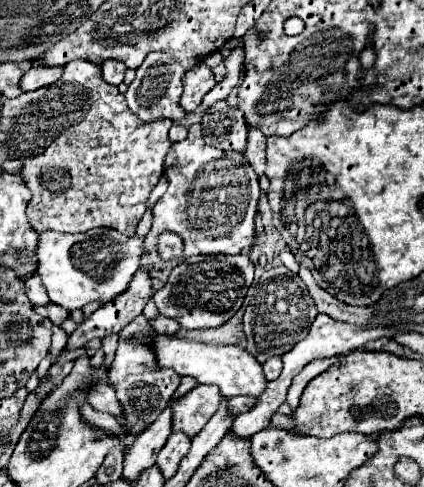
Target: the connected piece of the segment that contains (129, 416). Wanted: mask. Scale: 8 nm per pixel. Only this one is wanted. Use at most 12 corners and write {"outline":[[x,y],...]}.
{"outline":[[145,314],[119,332],[109,384],[139,434],[179,386],[179,374],[155,362]]}

